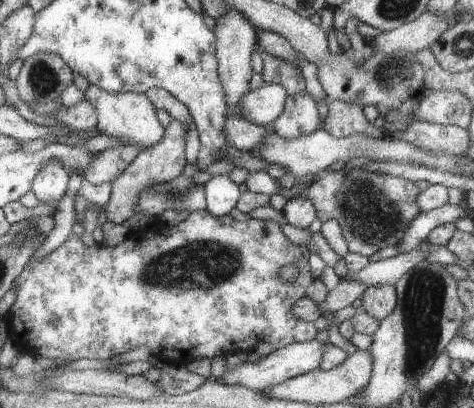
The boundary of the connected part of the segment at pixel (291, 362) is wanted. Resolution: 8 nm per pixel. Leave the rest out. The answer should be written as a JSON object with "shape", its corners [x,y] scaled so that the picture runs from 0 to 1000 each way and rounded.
{"shape":[[[650,833],[648,838],[620,838],[599,850],[584,853],[576,865],[551,875],[546,885],[523,885],[515,882],[504,897],[494,904],[475,904],[466,914],[466,924],[454,929],[447,919],[437,926],[449,929],[460,941],[473,941],[475,946],[508,944],[530,956],[563,956],[578,946],[599,939],[605,929],[622,926],[633,917],[658,909],[671,902],[675,895],[686,841],[669,833]]]}

